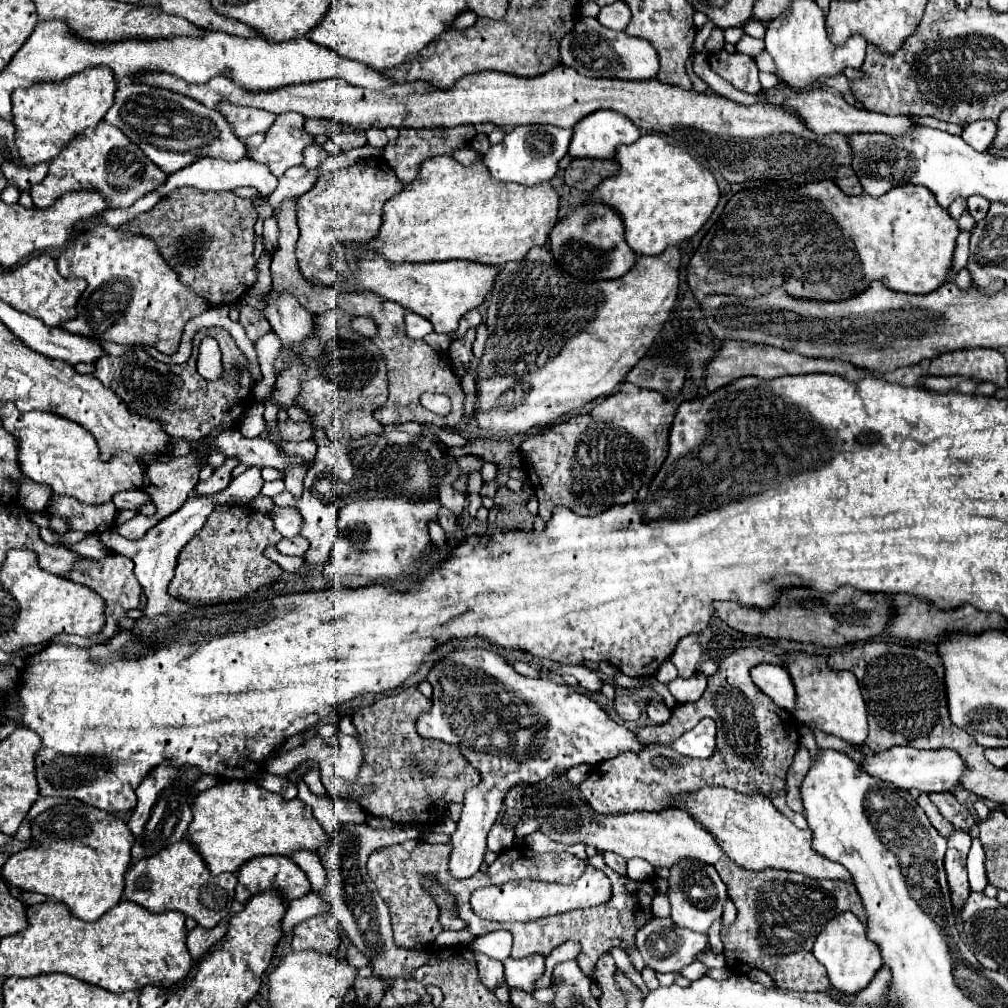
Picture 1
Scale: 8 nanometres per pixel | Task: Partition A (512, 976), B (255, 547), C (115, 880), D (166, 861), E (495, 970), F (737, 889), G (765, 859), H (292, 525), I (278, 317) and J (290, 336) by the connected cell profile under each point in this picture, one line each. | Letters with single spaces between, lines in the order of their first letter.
A
B
C
D
E
F
G
H
I J

